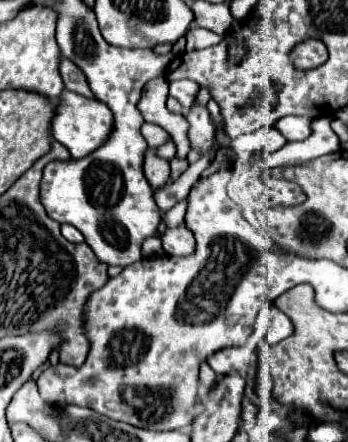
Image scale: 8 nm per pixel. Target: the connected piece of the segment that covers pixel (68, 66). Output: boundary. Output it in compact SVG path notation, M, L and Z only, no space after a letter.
M68 58L60 60L60 76L64 80L66 90L72 90L72 92L78 92L82 96L92 98L92 92L88 90L88 82L86 82L84 74L72 62L68 62Z

